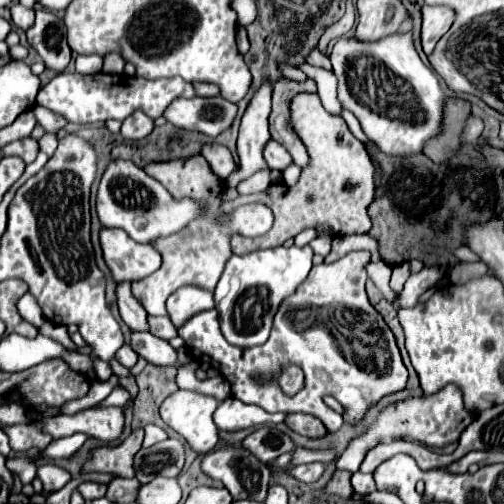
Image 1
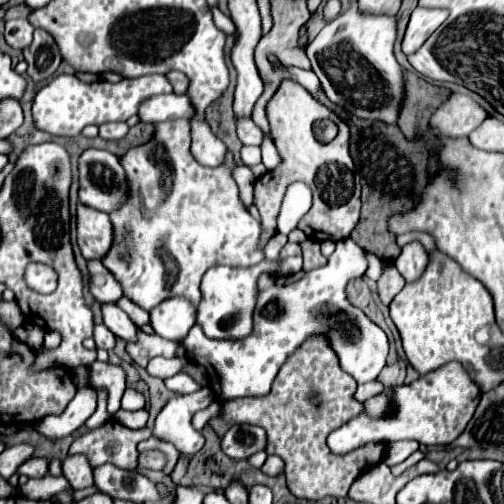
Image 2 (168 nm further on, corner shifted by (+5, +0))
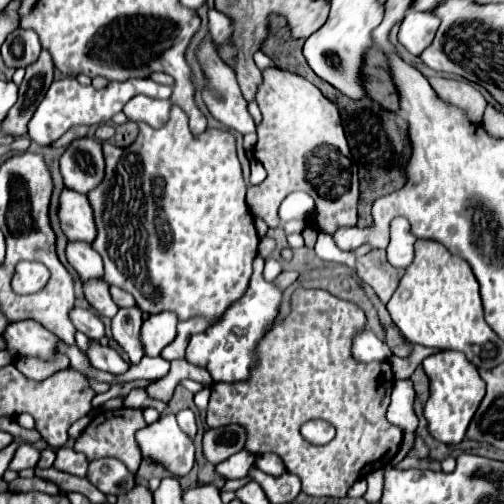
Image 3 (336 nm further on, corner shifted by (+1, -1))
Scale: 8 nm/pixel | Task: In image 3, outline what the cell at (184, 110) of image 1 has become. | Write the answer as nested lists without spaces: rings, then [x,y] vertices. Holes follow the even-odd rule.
[[[134,96],[126,104],[124,114],[134,122],[146,122],[154,128],[162,128],[170,120],[170,108],[172,108],[172,100],[154,100],[150,96]]]

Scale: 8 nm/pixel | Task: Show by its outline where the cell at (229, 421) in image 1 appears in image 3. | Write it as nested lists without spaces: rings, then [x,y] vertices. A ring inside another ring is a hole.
[[[180,410],[176,416],[178,416],[178,424],[182,426],[182,430],[184,430],[190,438],[194,438],[194,436],[196,436],[196,432],[198,432],[194,412],[192,412],[192,410]]]

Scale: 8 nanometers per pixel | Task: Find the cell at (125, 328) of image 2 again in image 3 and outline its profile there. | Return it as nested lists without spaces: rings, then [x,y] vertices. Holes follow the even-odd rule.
[[[92,280],[84,284],[86,300],[98,310],[98,314],[106,318],[114,318],[114,312],[118,312],[118,306],[114,304],[110,296],[110,286],[104,280]]]

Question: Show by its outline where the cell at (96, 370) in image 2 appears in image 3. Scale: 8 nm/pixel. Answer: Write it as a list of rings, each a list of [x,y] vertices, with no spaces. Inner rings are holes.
[[[92,340],[92,346],[88,350],[88,358],[90,358],[90,364],[102,372],[110,372],[110,374],[124,374],[128,372],[130,364],[126,364],[122,360],[122,356],[110,348],[110,346],[100,346],[98,342]]]

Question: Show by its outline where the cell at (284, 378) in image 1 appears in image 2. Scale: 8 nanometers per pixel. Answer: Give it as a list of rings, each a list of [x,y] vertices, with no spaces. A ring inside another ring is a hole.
[[[312,335],[280,367],[268,395],[222,401],[220,419],[226,423],[258,425],[266,431],[264,451],[284,459],[286,481],[292,495],[310,501],[346,497],[350,485],[386,455],[386,443],[376,441],[340,455],[340,461],[336,461],[336,455],[326,445],[326,435],[332,429],[338,429],[362,413],[364,405],[354,399],[356,387],[356,381],[338,365],[338,357],[330,347],[328,337]],[[314,399],[320,399],[320,403],[314,403]]]

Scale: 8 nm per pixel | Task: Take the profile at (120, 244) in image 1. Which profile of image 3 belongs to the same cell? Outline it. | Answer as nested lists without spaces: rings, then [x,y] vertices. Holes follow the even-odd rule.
[[[64,190],[60,194],[60,224],[70,242],[94,242],[96,224],[90,200],[74,190]]]

